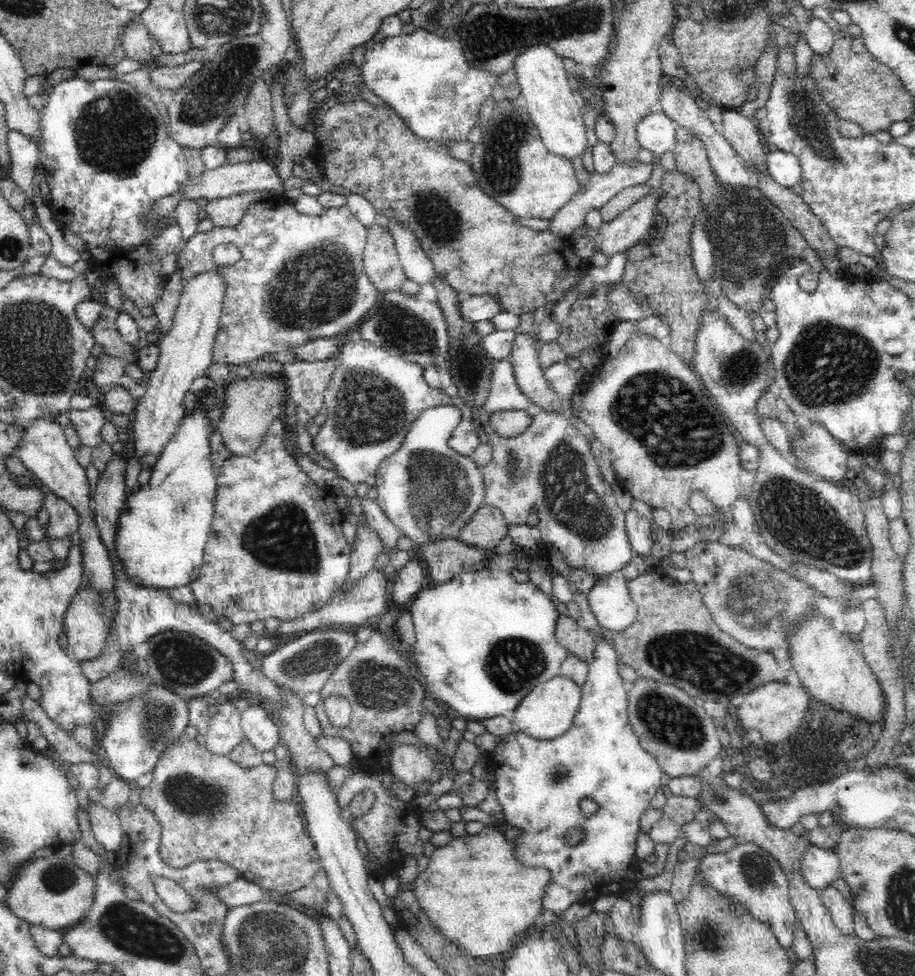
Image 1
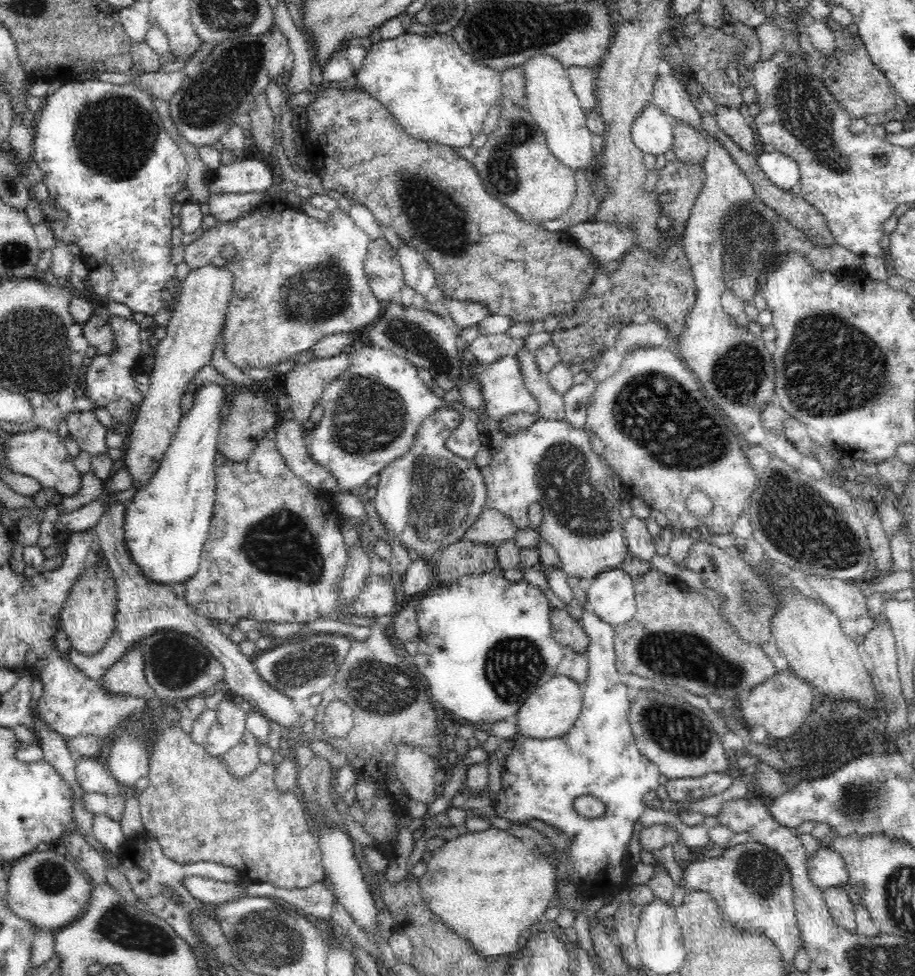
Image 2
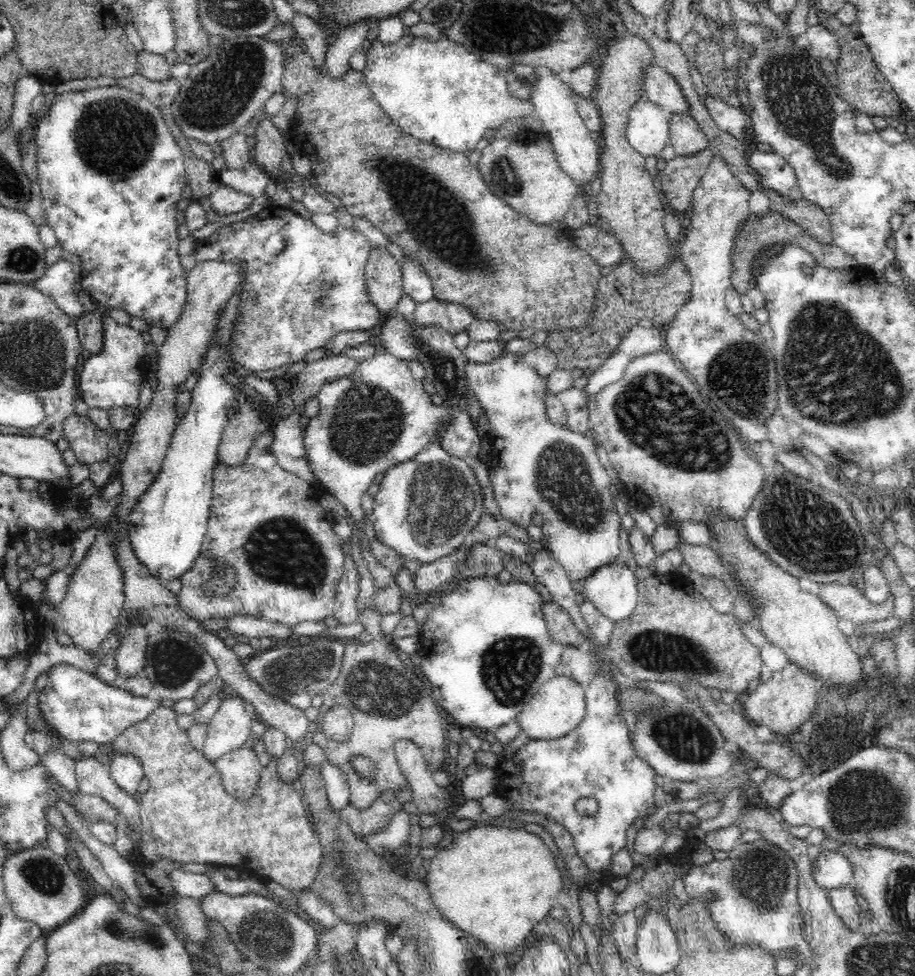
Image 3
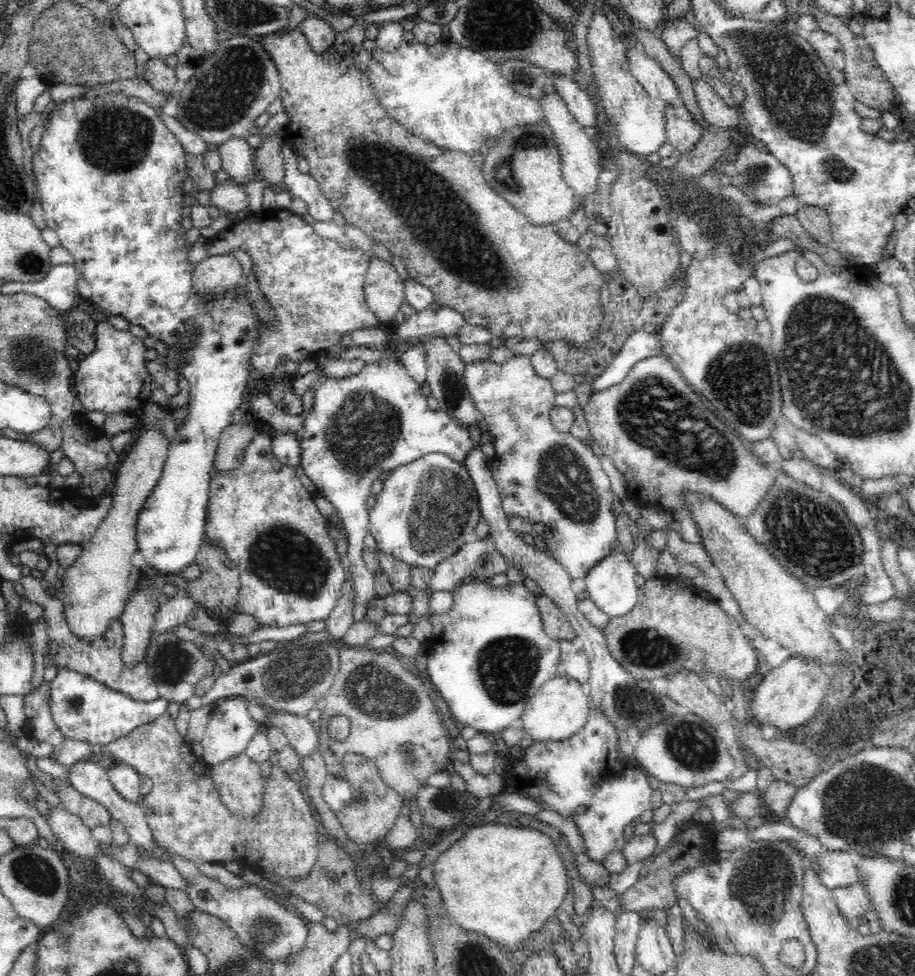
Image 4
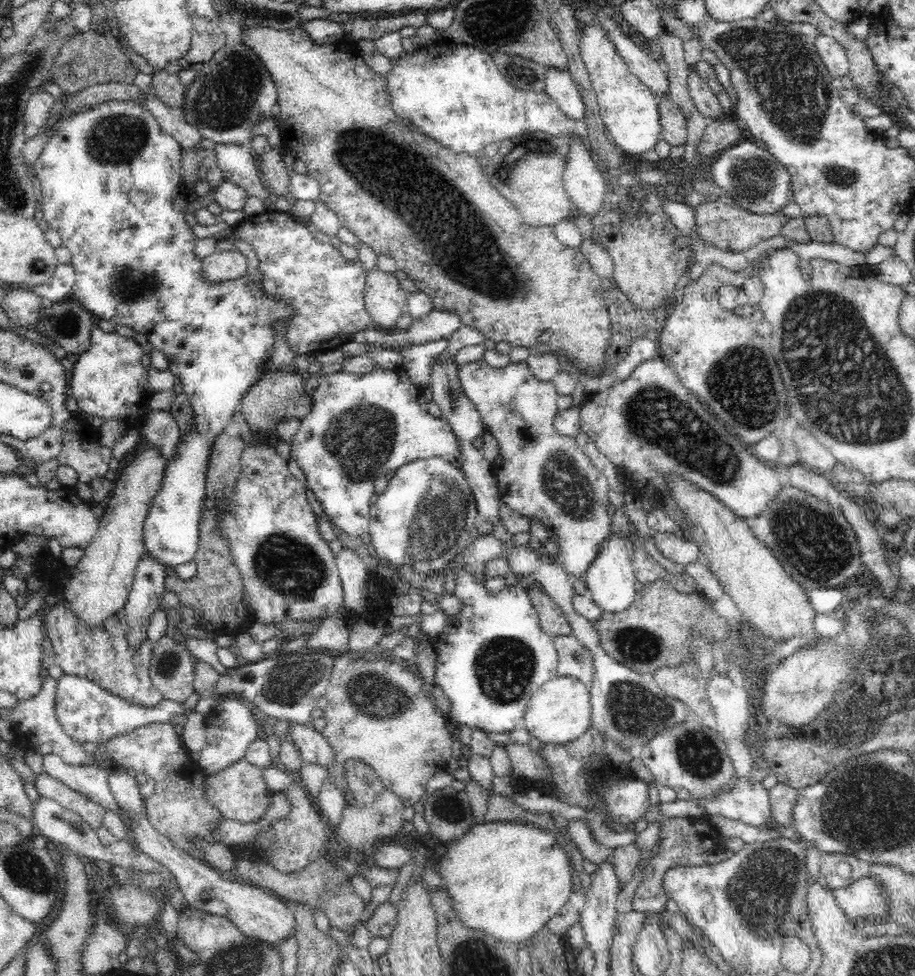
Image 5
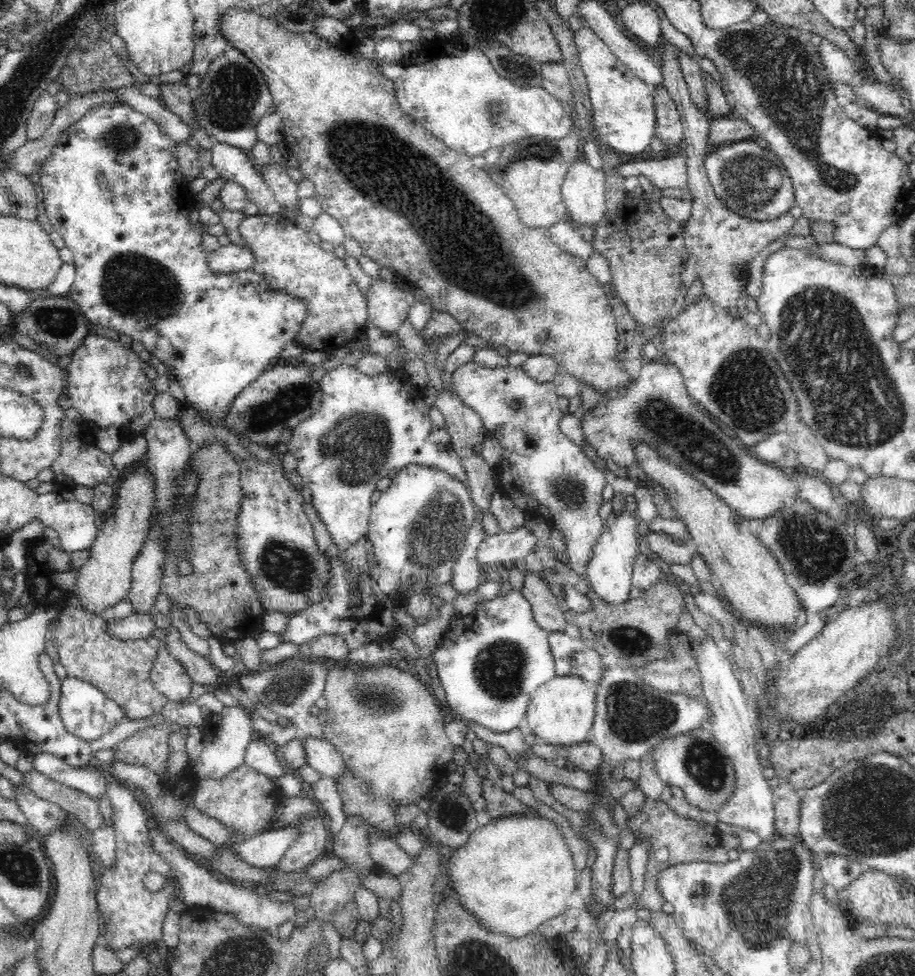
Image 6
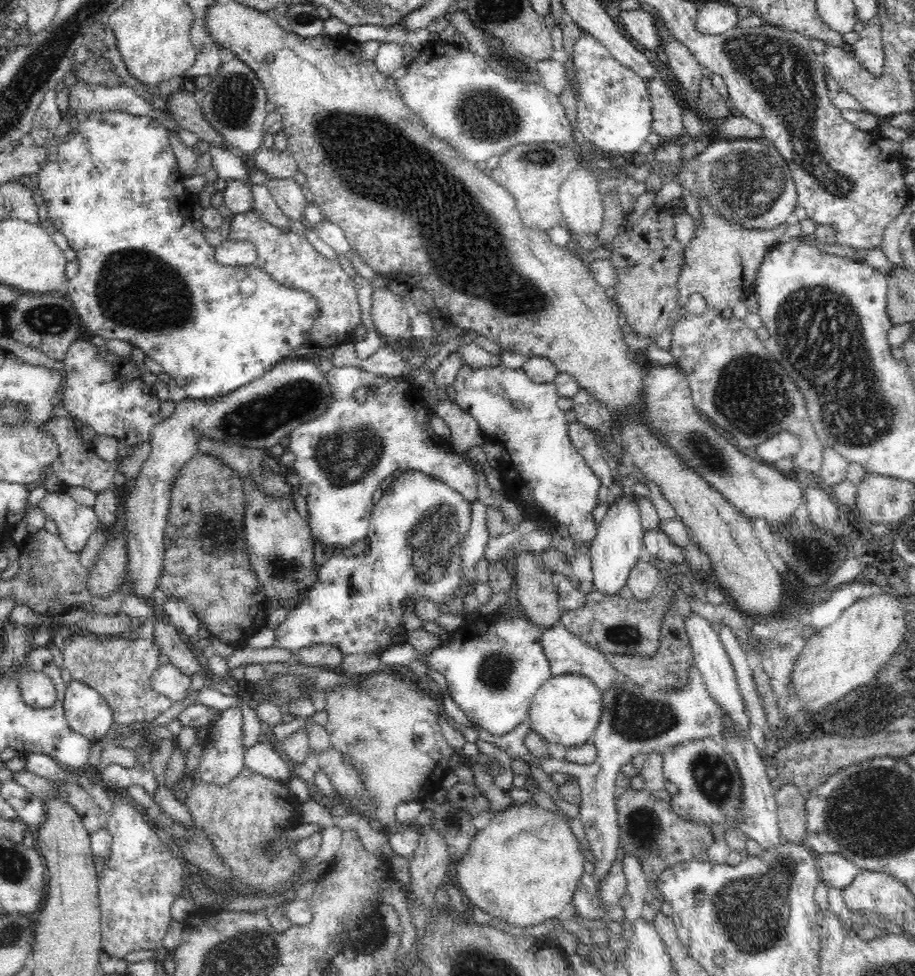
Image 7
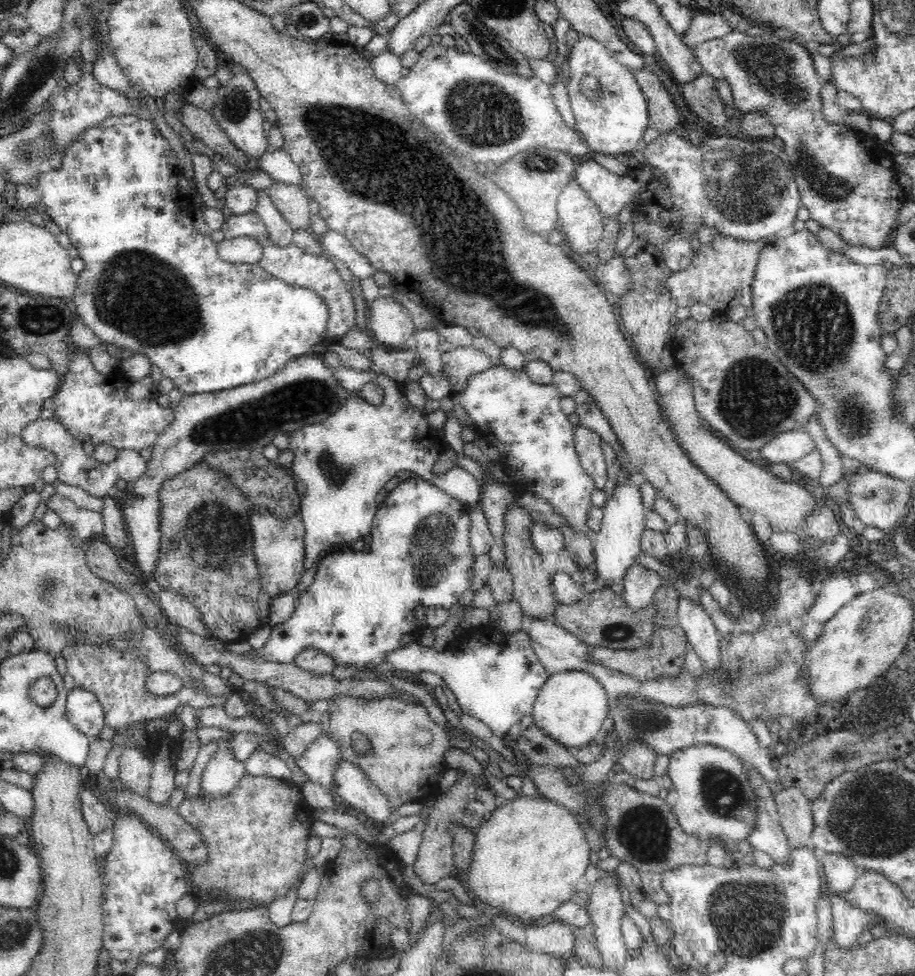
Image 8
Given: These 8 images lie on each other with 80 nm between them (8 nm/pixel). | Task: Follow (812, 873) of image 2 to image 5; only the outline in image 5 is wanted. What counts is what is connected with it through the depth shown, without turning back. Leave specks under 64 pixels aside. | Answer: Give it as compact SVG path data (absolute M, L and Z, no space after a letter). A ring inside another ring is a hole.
M821 854L819 865L819 874L824 876L827 887L829 887L830 890L848 887L850 884L870 875L868 863L846 854Z

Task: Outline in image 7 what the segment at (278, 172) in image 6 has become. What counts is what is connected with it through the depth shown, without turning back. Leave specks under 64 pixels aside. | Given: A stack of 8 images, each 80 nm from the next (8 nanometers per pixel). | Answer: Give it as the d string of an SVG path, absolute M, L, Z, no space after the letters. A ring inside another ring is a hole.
M268 178L265 183L270 189L278 208L290 219L305 223L304 209L308 196L302 186L293 179Z

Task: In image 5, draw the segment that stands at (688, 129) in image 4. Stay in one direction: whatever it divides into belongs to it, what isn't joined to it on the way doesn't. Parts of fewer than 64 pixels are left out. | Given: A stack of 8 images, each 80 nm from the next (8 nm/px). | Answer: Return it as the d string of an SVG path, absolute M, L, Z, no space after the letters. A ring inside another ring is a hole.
M668 97L659 98L658 103L660 138L666 140L670 146L680 146L680 144L685 146L687 143L685 114L682 114L679 106Z

